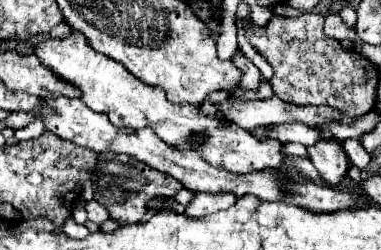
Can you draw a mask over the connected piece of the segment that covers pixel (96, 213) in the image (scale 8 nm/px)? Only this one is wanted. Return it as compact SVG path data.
M90 201L90 203L86 203L86 213L88 213L88 219L92 221L92 223L96 223L96 225L102 225L104 221L108 221L108 211L100 205L100 203L96 203L96 201Z

